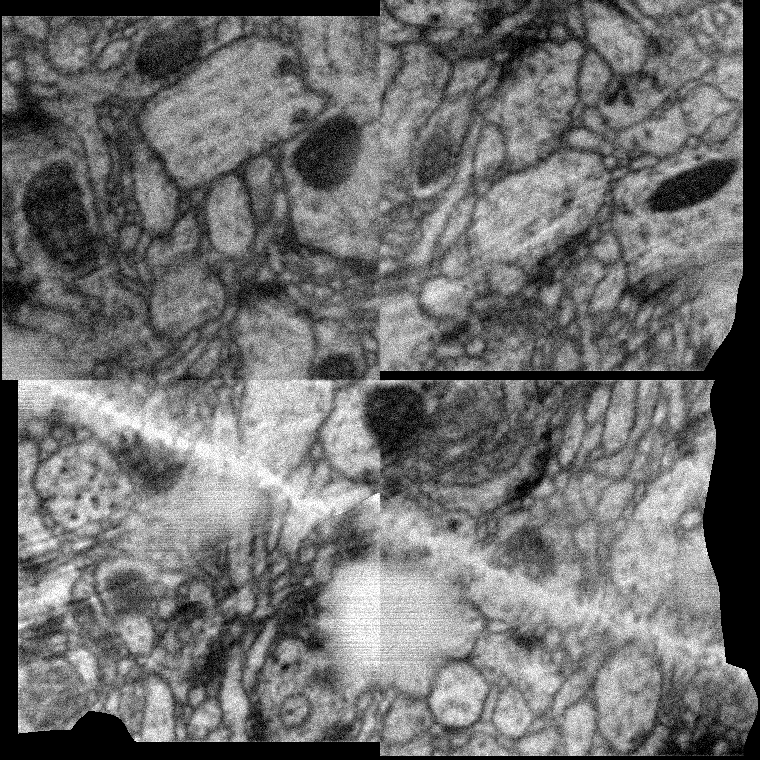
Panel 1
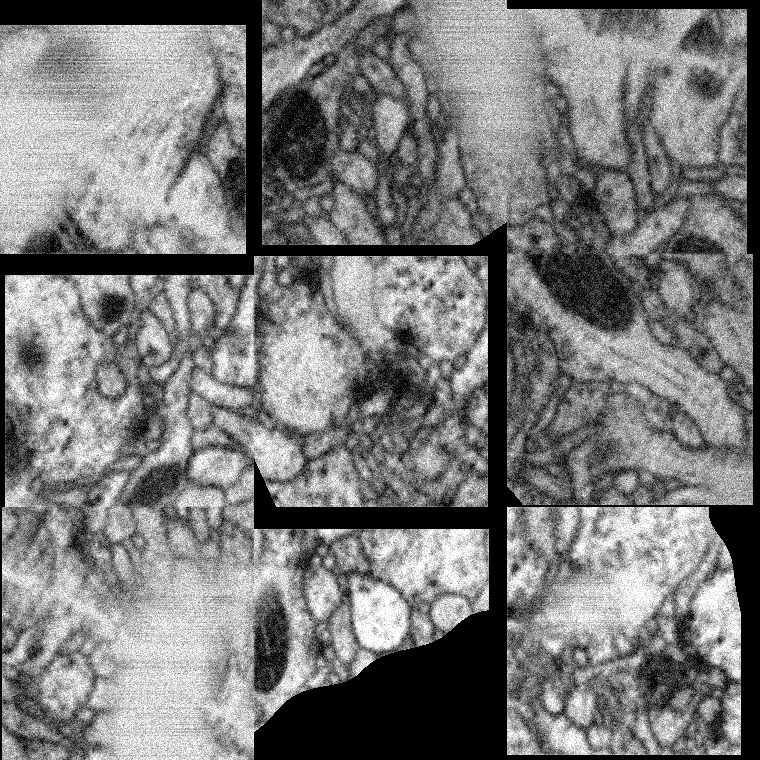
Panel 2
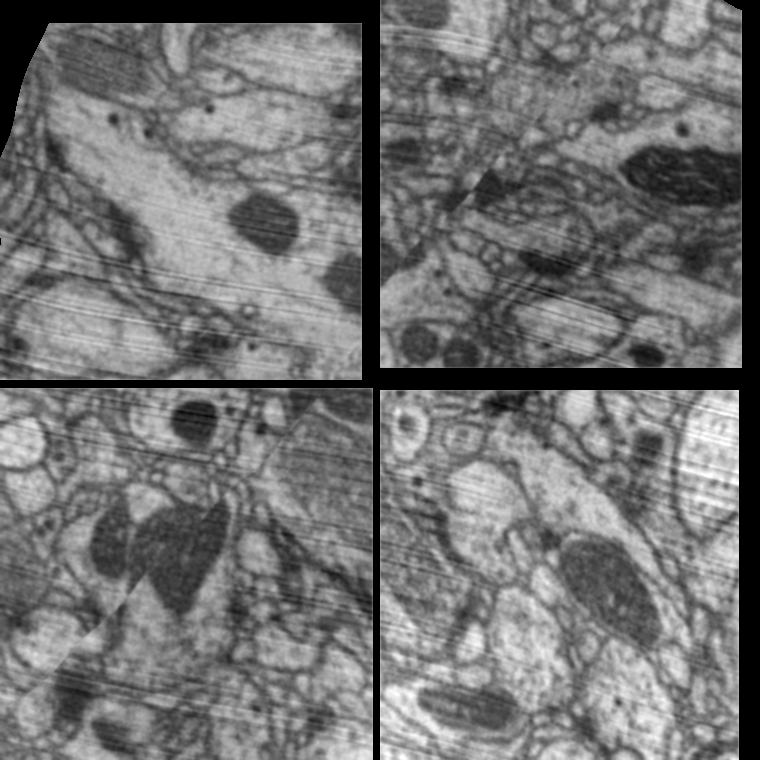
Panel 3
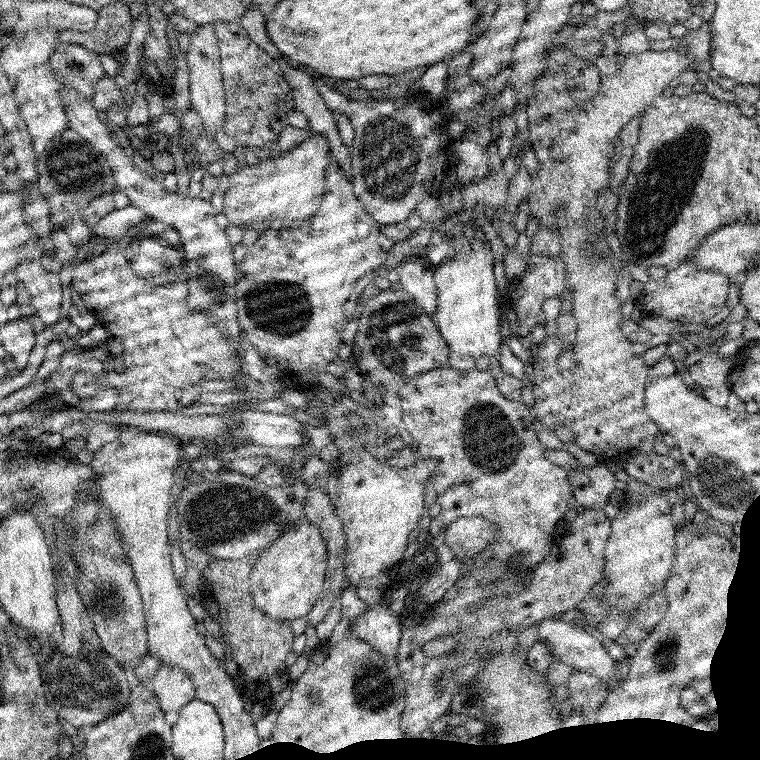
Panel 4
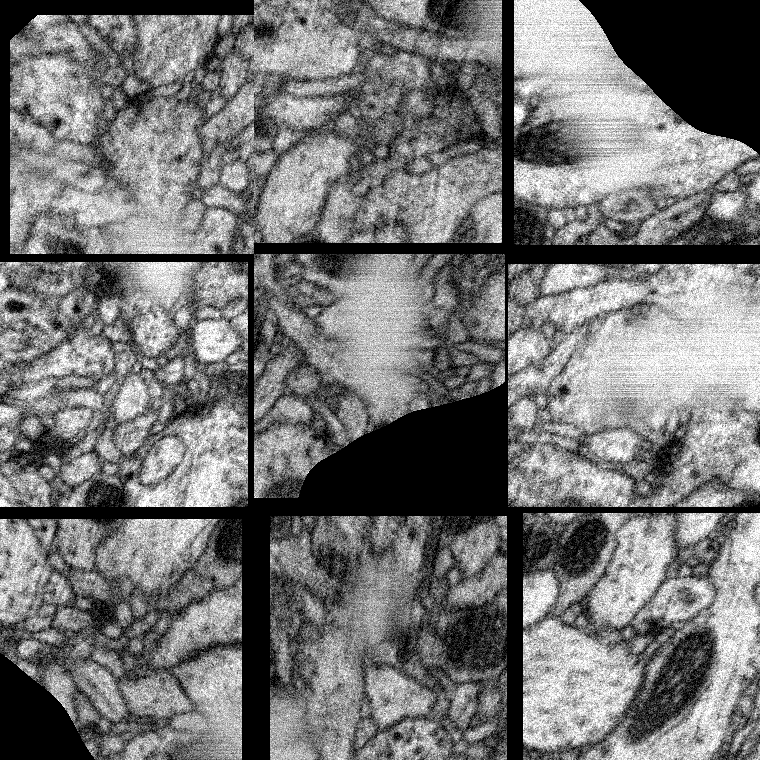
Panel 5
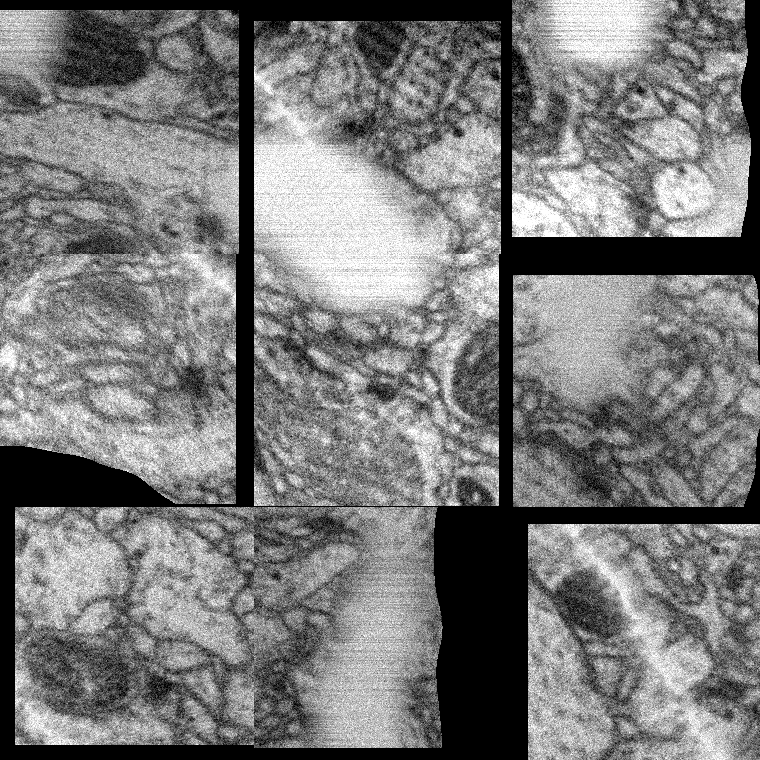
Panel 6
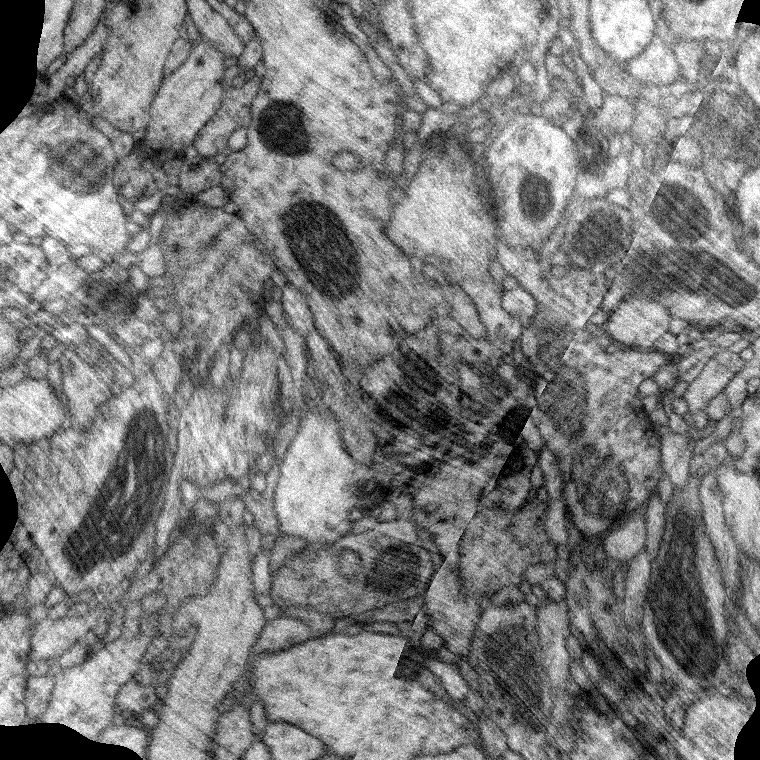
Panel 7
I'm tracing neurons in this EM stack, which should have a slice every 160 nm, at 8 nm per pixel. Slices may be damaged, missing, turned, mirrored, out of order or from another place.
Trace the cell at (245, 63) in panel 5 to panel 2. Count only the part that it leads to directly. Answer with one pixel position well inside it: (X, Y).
(184, 542)

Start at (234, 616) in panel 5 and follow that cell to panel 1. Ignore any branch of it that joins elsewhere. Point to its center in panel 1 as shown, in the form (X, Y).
(229, 227)

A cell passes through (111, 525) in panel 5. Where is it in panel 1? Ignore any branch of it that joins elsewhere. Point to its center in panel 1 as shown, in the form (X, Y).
(419, 88)

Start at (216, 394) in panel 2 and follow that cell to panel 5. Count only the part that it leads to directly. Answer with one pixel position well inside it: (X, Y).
(132, 399)

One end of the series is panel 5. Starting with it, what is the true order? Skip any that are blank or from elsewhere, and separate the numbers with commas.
5, 2, 1, 6, 3, 7, 4

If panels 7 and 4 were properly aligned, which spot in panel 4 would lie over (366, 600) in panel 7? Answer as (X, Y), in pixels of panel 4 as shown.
(407, 122)

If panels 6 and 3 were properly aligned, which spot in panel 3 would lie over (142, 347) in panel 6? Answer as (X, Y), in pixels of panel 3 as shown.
(656, 133)

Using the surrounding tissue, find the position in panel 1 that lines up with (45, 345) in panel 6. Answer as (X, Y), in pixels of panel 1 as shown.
(24, 149)

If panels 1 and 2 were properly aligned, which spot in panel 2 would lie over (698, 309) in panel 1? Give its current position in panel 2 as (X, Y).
(688, 644)

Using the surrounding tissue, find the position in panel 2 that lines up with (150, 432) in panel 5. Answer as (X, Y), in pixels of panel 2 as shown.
(143, 381)

